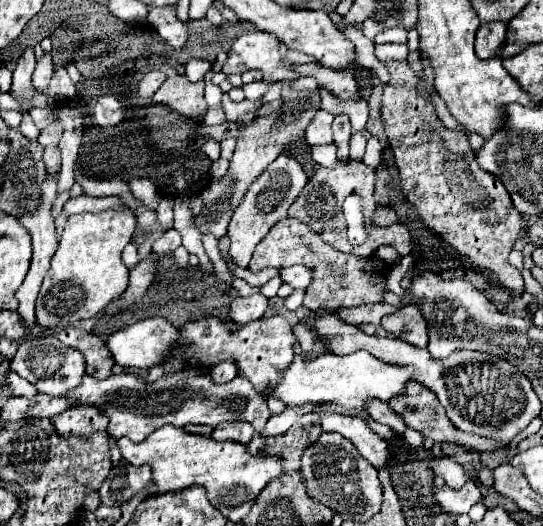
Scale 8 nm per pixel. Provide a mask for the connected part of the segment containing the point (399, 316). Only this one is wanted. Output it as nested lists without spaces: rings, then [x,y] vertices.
[[[404,305],[396,313],[384,317],[382,327],[390,335],[404,339],[406,343],[412,343],[416,347],[428,345],[428,327],[422,319],[422,313],[414,305]]]

